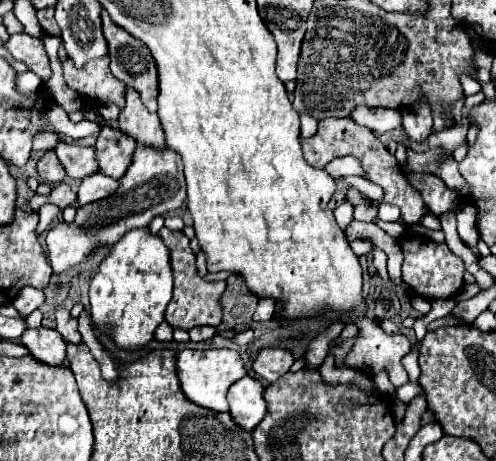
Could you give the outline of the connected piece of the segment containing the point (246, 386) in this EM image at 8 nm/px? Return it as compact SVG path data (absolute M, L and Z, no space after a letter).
M242 377L228 389L230 415L242 429L252 431L268 413L264 401L264 385L256 377Z

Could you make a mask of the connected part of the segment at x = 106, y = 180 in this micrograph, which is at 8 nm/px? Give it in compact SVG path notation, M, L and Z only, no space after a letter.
M102 173L88 175L82 179L80 189L78 189L78 205L86 205L96 199L104 199L104 197L112 195L116 191L116 187L118 187L118 181L112 177L106 177Z

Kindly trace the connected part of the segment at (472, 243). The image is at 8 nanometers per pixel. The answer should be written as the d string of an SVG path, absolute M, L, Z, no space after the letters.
M460 203L456 209L456 219L458 219L458 235L462 237L462 241L474 251L476 257L480 257L478 249L476 249L476 241L478 241L478 231L476 231L476 207L472 207L470 203Z

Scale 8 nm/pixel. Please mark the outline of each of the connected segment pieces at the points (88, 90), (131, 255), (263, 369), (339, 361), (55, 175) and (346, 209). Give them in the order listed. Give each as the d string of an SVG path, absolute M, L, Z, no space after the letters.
M60 59L64 69L66 85L76 91L82 99L94 101L94 103L116 103L120 109L124 109L124 89L126 85L120 83L110 73L110 59L90 59L84 67L76 69L72 59Z
M148 227L132 229L120 239L100 263L100 271L90 281L92 319L110 333L122 349L144 347L156 327L164 321L164 311L172 299L172 267L164 241Z
M262 349L254 359L254 371L266 381L278 381L294 363L294 355L288 349Z
M352 337L352 339L346 339L346 341L338 341L338 339L330 341L328 355L334 357L334 365L336 367L346 367L346 355L348 355L348 351L352 351L356 339L358 337Z
M54 149L46 151L38 159L38 175L46 183L60 183L60 181L64 181L66 171L64 171L64 167L60 167L60 159L56 159Z
M346 201L346 203L342 203L340 207L336 207L334 209L334 217L336 217L336 223L344 229L350 221L352 221L352 213L354 213L354 207Z

